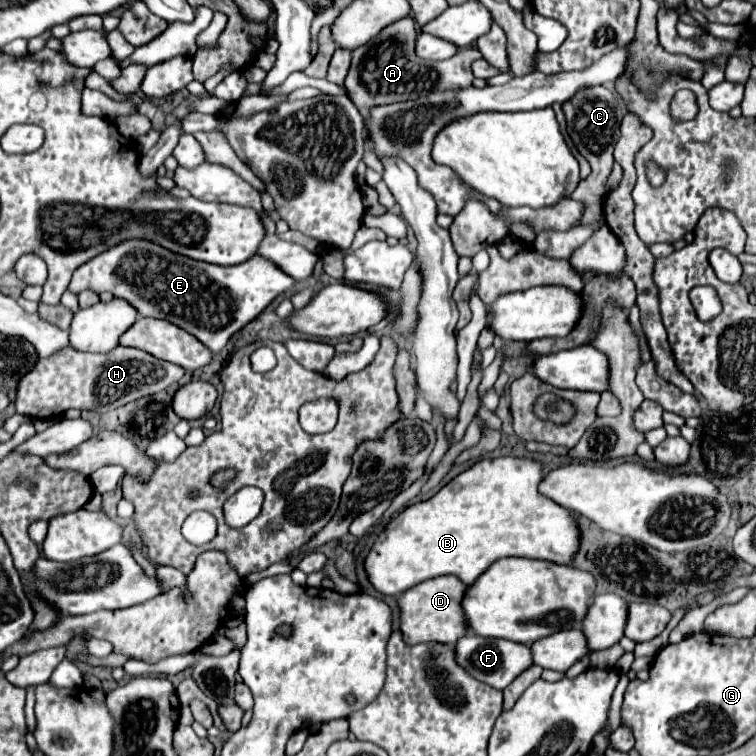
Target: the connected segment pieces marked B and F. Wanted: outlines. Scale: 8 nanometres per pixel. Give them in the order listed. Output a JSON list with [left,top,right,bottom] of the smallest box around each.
[[366,456,582,596],[456,634,534,690]]

